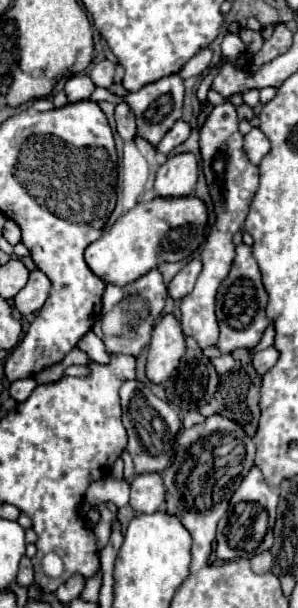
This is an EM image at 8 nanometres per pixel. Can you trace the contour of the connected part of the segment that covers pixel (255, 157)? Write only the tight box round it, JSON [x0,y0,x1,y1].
[244,127,270,165]

